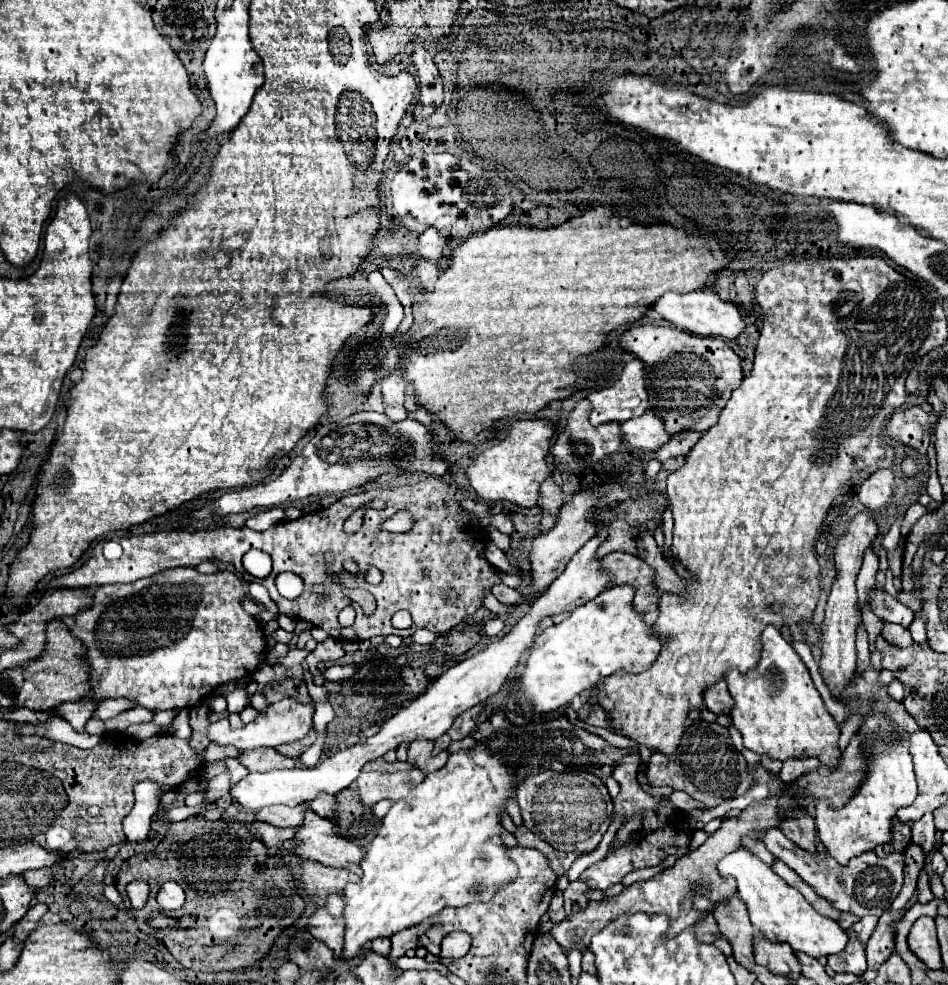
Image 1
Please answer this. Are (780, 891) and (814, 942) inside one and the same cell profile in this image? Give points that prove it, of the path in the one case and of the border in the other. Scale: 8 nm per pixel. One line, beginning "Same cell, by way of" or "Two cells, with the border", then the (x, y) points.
Same cell, by way of (773, 895), (784, 920)

